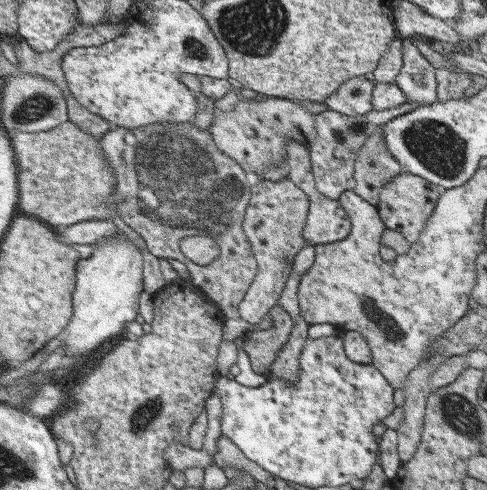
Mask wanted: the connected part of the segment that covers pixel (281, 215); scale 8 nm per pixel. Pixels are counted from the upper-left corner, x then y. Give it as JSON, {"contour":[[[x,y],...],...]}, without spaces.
{"contour":[[[287,177],[282,180],[256,180],[252,190],[252,203],[248,206],[248,215],[244,220],[253,251],[259,261],[259,275],[248,290],[247,296],[240,305],[240,317],[252,324],[262,323],[269,314],[269,309],[276,304],[288,273],[294,255],[306,246],[301,236],[308,213],[309,198]]]}

